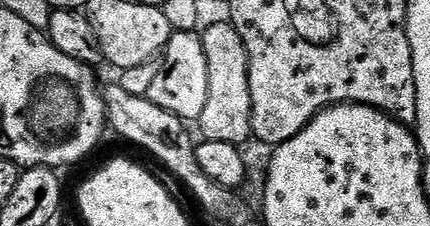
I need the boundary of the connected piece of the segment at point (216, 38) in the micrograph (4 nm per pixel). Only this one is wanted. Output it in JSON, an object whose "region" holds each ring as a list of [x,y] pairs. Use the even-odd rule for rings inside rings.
{"region":[[[222,22],[205,26],[201,32],[201,41],[203,54],[207,56],[207,104],[203,106],[199,121],[200,135],[206,140],[241,146],[251,136],[249,59],[232,24]]]}

